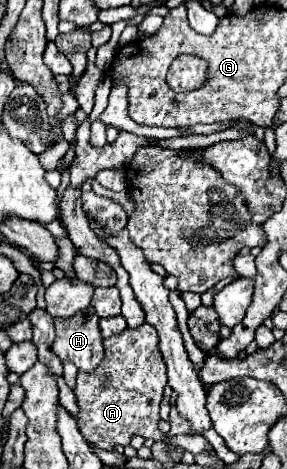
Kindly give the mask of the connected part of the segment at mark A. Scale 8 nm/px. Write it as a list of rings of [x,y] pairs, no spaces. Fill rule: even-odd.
[[[144,322],[140,328],[132,330],[126,328],[120,336],[112,336],[104,340],[104,360],[98,364],[96,370],[90,374],[78,372],[74,394],[80,406],[80,414],[76,416],[80,424],[82,436],[104,450],[112,450],[114,446],[126,446],[130,444],[130,438],[134,434],[140,434],[142,438],[154,438],[154,440],[164,440],[166,434],[160,432],[158,428],[158,412],[160,412],[160,400],[162,400],[162,390],[166,386],[166,368],[164,368],[164,356],[158,346],[158,336],[156,328],[152,328],[148,322]]]

